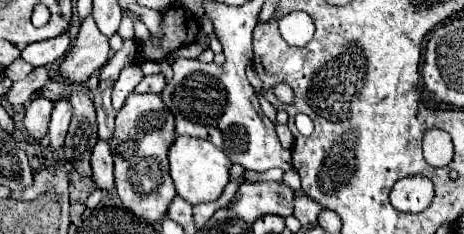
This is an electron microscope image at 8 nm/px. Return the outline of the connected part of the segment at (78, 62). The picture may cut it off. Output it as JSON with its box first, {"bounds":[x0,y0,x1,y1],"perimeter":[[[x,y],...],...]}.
{"bounds":[61,16,109,82],"perimeter":[[[87,16],[81,24],[75,46],[61,62],[61,76],[75,82],[87,82],[87,78],[101,70],[109,60],[109,38],[97,28],[93,16]]]}

